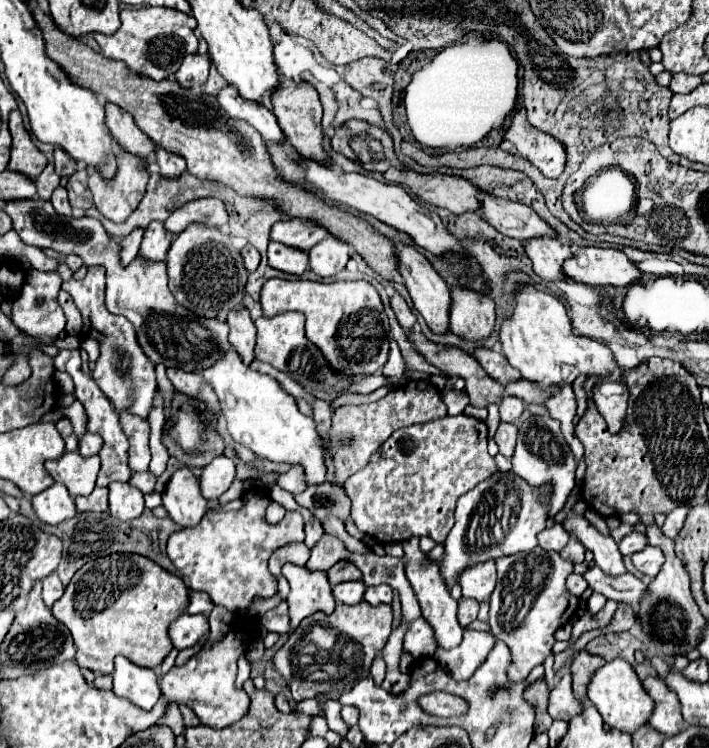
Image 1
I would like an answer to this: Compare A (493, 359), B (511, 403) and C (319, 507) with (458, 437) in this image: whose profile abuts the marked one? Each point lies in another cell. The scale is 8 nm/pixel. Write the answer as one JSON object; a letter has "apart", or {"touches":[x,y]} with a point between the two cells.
{"A":"apart","B":"apart","C":{"touches":[349,498]}}

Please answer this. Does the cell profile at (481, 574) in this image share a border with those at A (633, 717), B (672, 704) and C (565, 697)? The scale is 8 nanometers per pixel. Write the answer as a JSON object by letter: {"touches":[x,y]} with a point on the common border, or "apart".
{"A":"apart","B":"apart","C":"apart"}

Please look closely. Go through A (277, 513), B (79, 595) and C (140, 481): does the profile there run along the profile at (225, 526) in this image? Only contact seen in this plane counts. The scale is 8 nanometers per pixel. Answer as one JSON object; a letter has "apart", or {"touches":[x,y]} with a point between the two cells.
{"A":{"touches":[268,521]},"B":{"touches":[183,580]},"C":"apart"}

